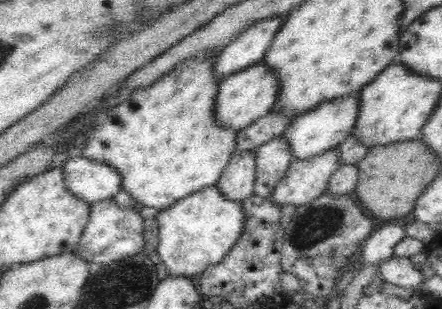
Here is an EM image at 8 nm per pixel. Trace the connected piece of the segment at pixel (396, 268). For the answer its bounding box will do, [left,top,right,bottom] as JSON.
[378,256,426,291]

